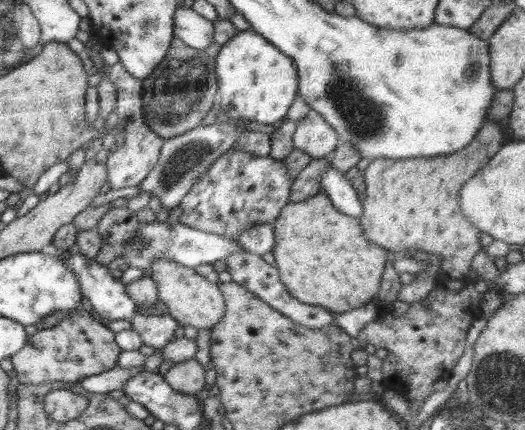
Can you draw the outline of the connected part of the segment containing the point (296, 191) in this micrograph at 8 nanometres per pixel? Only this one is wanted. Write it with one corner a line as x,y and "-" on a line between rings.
324,158
313,159
292,182
289,203
301,202
319,194
321,175
331,167

